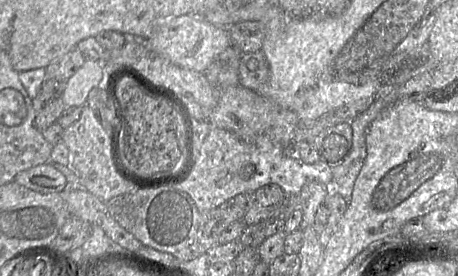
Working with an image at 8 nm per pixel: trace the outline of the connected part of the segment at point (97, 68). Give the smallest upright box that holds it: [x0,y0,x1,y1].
[63,59,113,107]

